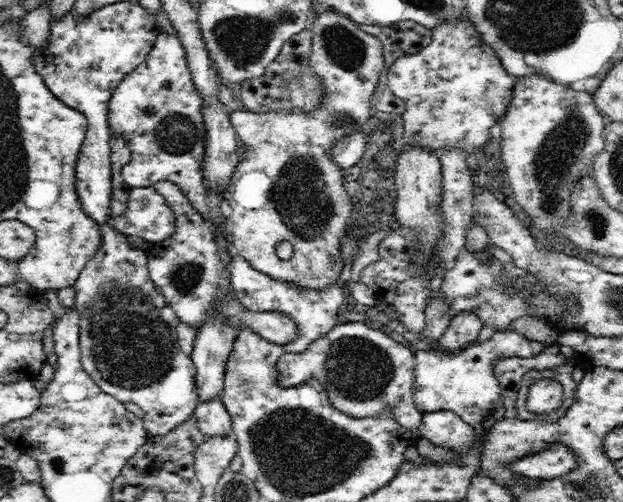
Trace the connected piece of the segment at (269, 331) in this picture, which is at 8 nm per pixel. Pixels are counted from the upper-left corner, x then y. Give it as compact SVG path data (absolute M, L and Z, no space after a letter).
M160 181L153 187L166 199L172 209L176 226L169 240L151 243L146 249L150 278L165 296L168 308L172 309L182 323L200 329L208 313L220 309L230 319L234 330L242 327L254 329L262 340L276 344L288 344L296 338L298 325L290 315L276 311L250 312L239 303L233 294L229 269L221 264L214 228L192 207L190 200L174 182Z

